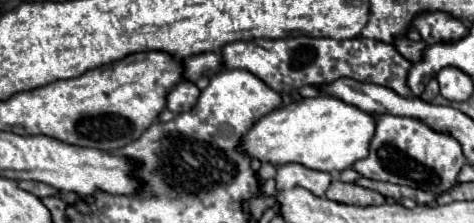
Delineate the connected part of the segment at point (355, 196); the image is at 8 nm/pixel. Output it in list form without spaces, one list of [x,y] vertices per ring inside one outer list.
[[[341,181],[331,183],[327,191],[327,199],[337,201],[337,203],[355,205],[355,207],[371,207],[371,205],[385,203],[385,197],[381,197],[379,193],[373,193],[371,189],[361,189],[353,183],[341,183]]]

